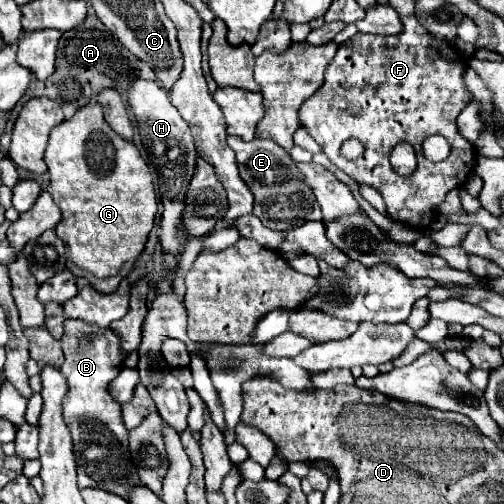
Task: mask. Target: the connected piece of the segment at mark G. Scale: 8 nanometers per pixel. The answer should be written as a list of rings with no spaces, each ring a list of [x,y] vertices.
[[[99,104],[79,108],[71,120],[65,120],[51,130],[45,162],[51,176],[51,196],[63,214],[55,234],[67,246],[67,270],[75,276],[87,278],[89,284],[101,294],[115,292],[119,282],[131,272],[137,256],[143,252],[155,224],[157,198],[147,162],[141,158],[135,144],[111,132]]]

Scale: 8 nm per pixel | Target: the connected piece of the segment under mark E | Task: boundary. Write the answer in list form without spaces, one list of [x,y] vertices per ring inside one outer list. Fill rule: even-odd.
[[[229,136],[227,142],[237,154],[239,174],[243,176],[251,192],[255,192],[257,202],[253,214],[263,222],[263,226],[271,230],[286,231],[291,226],[290,222],[303,224],[303,222],[322,220],[321,208],[315,203],[311,188],[305,184],[289,184],[289,182],[303,182],[303,176],[297,170],[295,160],[283,148],[279,148],[273,140],[265,140],[265,138],[255,138],[253,142],[245,142],[239,136]]]

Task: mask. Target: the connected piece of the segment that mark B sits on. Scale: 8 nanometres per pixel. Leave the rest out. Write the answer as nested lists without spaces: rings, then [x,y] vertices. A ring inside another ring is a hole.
[[[65,320],[65,332],[61,338],[65,362],[61,372],[67,378],[69,392],[63,400],[63,418],[73,438],[79,488],[103,488],[127,498],[131,486],[139,486],[135,468],[129,466],[129,444],[127,428],[121,418],[121,404],[109,394],[109,384],[121,372],[123,356],[119,338],[109,328],[99,328],[83,320]],[[105,458],[107,462],[99,462]]]

